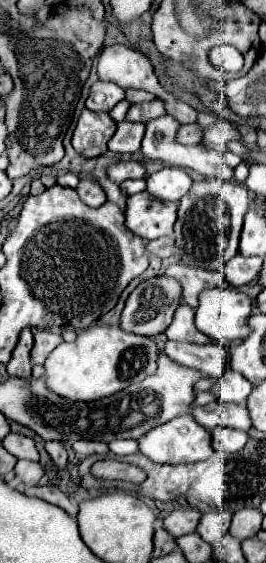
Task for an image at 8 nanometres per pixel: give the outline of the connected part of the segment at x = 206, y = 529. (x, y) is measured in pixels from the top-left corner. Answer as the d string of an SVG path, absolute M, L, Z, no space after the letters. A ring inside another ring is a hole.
M215 508L215 510L211 510L211 512L207 512L207 514L201 516L199 526L197 526L197 534L199 534L205 542L213 544L213 542L217 542L225 532L229 532L229 524L231 524L231 514L225 512L225 510L217 510L217 508Z

